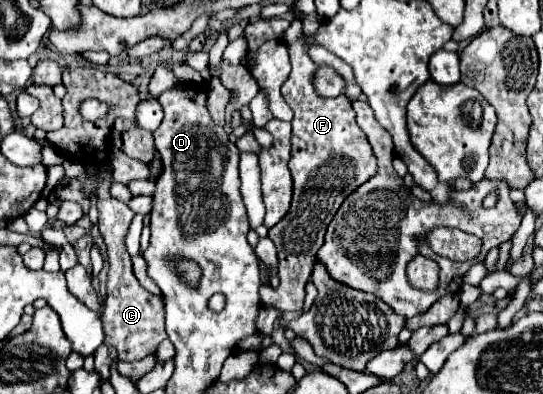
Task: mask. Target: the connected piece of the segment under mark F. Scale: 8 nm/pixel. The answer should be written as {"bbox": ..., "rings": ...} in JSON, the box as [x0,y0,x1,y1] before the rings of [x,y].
{"bbox":[259,21,378,313],"rings":[[[292,21],[284,33],[284,41],[290,49],[292,73],[282,85],[282,97],[294,111],[292,121],[292,157],[290,171],[294,179],[294,197],[288,215],[268,231],[268,237],[278,249],[278,289],[270,285],[259,288],[260,299],[268,307],[278,307],[282,313],[300,313],[304,303],[304,285],[310,279],[312,267],[316,263],[316,253],[324,243],[326,227],[336,215],[342,201],[364,181],[372,179],[378,161],[374,157],[372,145],[356,123],[352,103],[348,97],[322,99],[312,89],[312,75],[316,63],[308,57],[308,43],[304,41],[302,23]]]}

